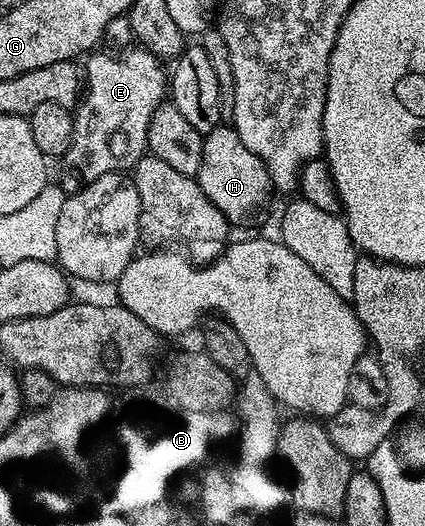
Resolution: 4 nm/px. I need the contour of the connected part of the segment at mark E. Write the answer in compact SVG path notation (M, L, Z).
M126 48L121 52L94 52L84 62L84 93L74 115L72 144L64 156L82 180L129 171L147 153L146 137L152 112L168 94L168 70L151 50Z

